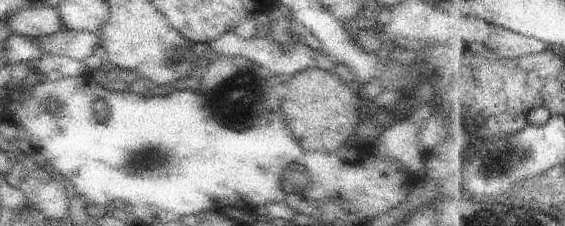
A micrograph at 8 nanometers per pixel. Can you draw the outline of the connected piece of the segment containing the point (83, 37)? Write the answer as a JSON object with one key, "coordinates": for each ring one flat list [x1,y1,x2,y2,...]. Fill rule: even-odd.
{"coordinates":[[60,26,57,32,35,38,44,57,48,55,65,55,74,61,83,62,99,44,99,33,70,31]]}

